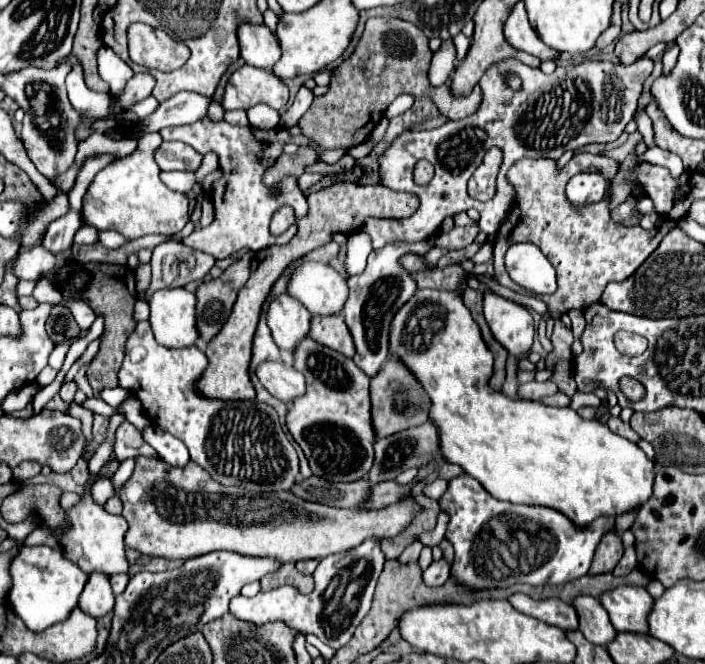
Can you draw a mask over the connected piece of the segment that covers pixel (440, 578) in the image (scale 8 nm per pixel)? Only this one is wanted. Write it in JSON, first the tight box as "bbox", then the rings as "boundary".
{"bbox":[423,558,451,586],"boundary":[[[445,558],[441,560],[433,560],[431,566],[423,572],[423,580],[427,582],[427,586],[441,586],[451,574],[451,566]]]}

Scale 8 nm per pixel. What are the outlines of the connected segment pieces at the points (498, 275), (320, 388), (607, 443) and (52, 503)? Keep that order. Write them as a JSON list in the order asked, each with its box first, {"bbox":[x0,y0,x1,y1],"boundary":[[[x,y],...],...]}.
[{"bbox":[493,154,675,314],"boundary":[[[575,154],[569,164],[557,172],[553,160],[533,160],[521,158],[515,162],[507,174],[509,182],[515,186],[515,206],[511,208],[507,222],[499,228],[497,242],[493,246],[493,260],[495,260],[495,280],[515,292],[529,294],[527,290],[517,288],[517,284],[509,277],[503,258],[515,242],[533,242],[541,248],[541,252],[549,258],[549,262],[557,270],[557,290],[549,296],[539,296],[551,314],[565,314],[567,310],[585,310],[591,302],[599,302],[605,286],[609,282],[623,282],[629,278],[645,260],[647,256],[659,246],[661,238],[675,226],[675,222],[663,222],[659,228],[643,230],[631,228],[623,230],[617,226],[609,216],[609,198],[593,206],[585,206],[583,210],[573,210],[569,200],[563,196],[563,188],[571,176],[585,170],[587,166],[597,166],[607,174],[607,178],[615,178],[619,164],[607,156],[593,156],[593,154]]]},{"bbox":[285,338,375,482],"boundary":[[[313,338],[295,346],[295,368],[305,376],[307,390],[289,406],[285,424],[301,446],[315,476],[329,482],[355,482],[367,476],[373,464],[375,434],[371,430],[369,378],[355,362]]]},{"bbox":[389,290,655,526],"boundary":[[[417,290],[413,294],[411,300],[407,300],[399,312],[393,316],[391,320],[391,330],[389,330],[389,352],[391,356],[395,356],[401,364],[405,364],[405,368],[415,376],[415,380],[425,388],[429,400],[431,400],[431,408],[429,408],[429,420],[437,426],[439,430],[439,452],[443,456],[445,462],[457,464],[463,468],[465,474],[469,474],[471,478],[475,478],[477,482],[483,484],[485,490],[491,492],[491,496],[495,496],[497,500],[507,500],[513,504],[535,504],[535,506],[549,506],[555,508],[559,512],[563,512],[567,518],[571,518],[577,526],[587,526],[589,522],[593,522],[597,516],[619,516],[623,512],[629,512],[637,506],[641,506],[643,502],[647,502],[647,498],[651,498],[653,494],[653,478],[655,478],[655,462],[651,462],[643,450],[637,448],[637,444],[619,438],[617,434],[611,434],[611,430],[607,430],[605,424],[595,422],[595,420],[583,420],[575,410],[571,408],[551,408],[545,406],[543,402],[535,402],[535,400],[513,400],[509,396],[505,396],[501,390],[493,390],[489,386],[489,380],[493,376],[493,354],[489,352],[489,348],[485,346],[479,326],[473,320],[469,308],[463,304],[463,298],[457,290]]]},{"bbox":[1,484,65,528],"boundary":[[[51,484],[23,486],[17,494],[11,494],[3,500],[1,514],[7,522],[21,522],[27,518],[31,508],[37,508],[41,522],[49,528],[65,526],[65,510],[59,506],[61,490]]]}]

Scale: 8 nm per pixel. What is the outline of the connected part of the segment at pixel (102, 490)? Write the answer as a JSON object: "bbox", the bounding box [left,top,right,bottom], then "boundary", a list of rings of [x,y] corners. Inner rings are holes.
{"bbox":[91,480,115,506],"boundary":[[[97,480],[97,482],[93,484],[93,488],[91,488],[93,498],[95,498],[95,500],[97,500],[101,506],[107,502],[109,494],[115,494],[115,488],[113,488],[111,484],[113,484],[111,480]]]}

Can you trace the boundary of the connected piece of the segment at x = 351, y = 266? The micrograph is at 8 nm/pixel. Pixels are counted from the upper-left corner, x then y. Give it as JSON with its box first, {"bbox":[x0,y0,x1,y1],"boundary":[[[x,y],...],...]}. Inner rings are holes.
{"bbox":[345,230,373,276],"boundary":[[[355,230],[347,240],[347,256],[345,256],[345,272],[347,276],[361,274],[367,264],[367,256],[373,250],[371,238],[363,230]]]}

